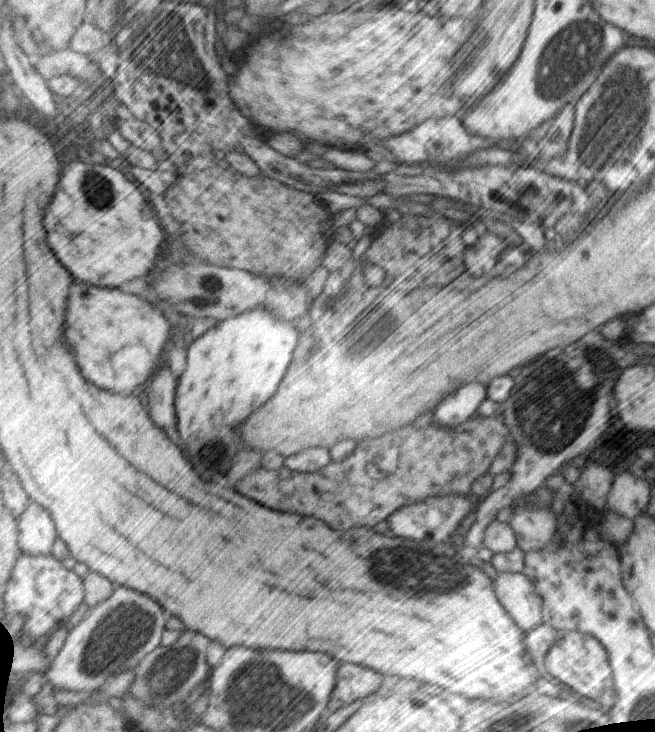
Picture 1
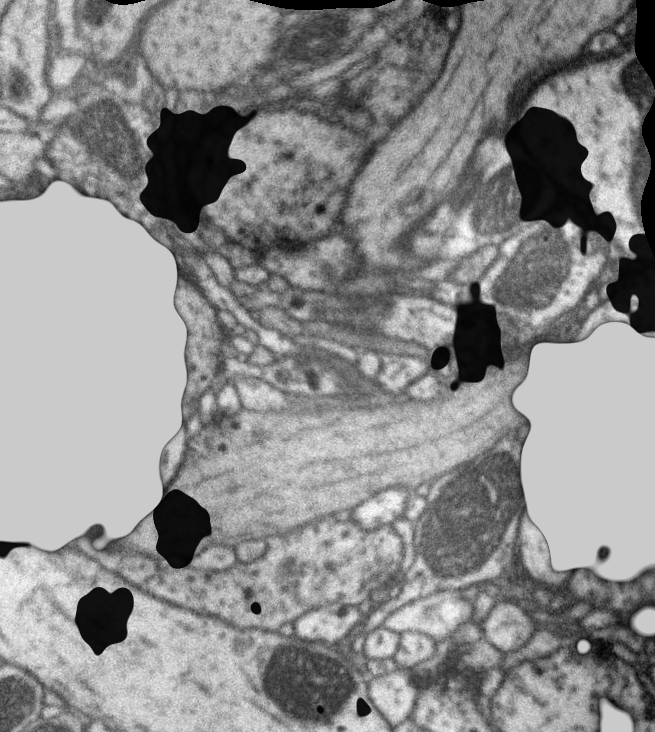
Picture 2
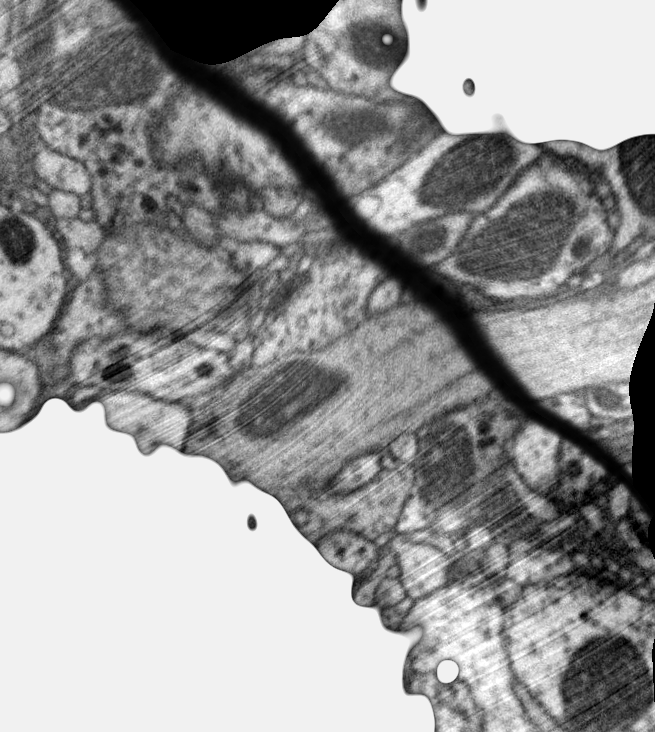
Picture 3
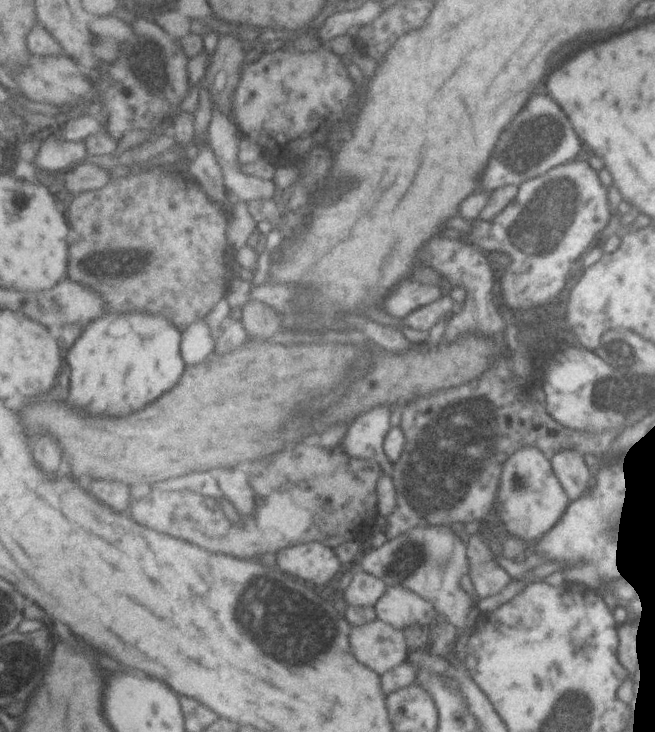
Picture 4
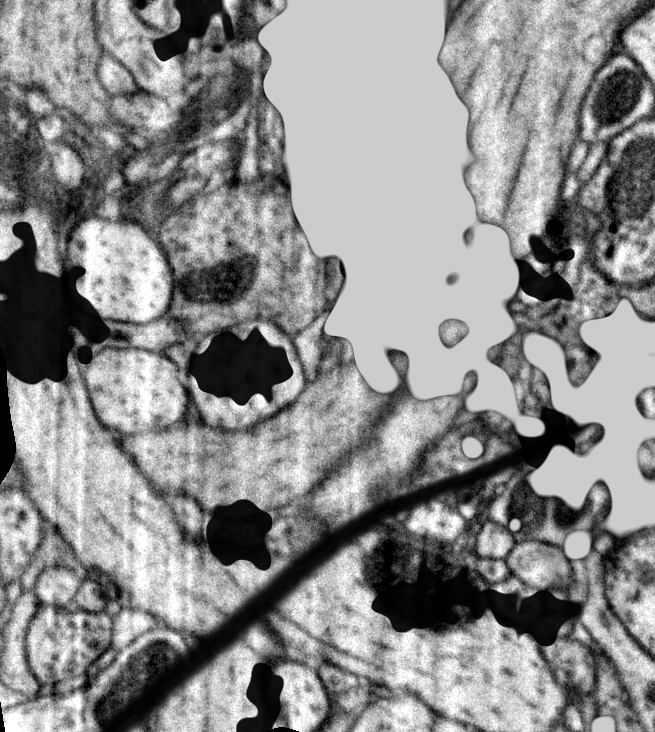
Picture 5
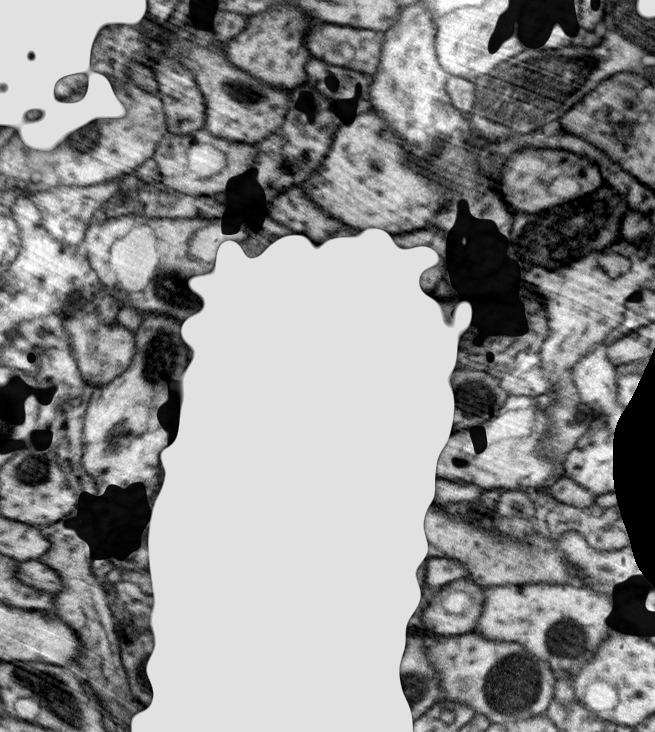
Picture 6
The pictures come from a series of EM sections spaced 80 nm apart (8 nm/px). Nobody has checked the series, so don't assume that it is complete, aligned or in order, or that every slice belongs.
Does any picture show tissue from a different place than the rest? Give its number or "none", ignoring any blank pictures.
6

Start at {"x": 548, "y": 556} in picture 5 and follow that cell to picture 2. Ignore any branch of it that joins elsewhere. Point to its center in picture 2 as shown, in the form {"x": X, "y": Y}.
{"x": 414, "y": 647}

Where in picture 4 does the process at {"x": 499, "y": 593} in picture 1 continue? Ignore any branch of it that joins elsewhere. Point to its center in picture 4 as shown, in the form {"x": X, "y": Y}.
{"x": 381, "y": 646}

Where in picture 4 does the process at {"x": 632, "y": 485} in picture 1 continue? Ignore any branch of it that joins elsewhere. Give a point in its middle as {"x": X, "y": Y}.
{"x": 488, "y": 578}

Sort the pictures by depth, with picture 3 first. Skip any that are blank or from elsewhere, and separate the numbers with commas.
3, 1, 2, 4, 5

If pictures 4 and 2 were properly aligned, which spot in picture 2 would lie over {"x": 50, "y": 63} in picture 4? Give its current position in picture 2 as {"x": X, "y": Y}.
{"x": 24, "y": 144}

